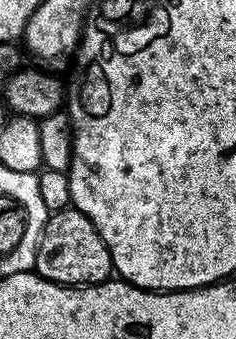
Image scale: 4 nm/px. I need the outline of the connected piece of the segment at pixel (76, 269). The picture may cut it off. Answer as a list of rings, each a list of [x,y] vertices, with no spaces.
[[[71,206],[59,212],[51,212],[47,218],[36,250],[34,271],[54,284],[85,286],[102,284],[111,279],[114,263],[96,226],[92,226],[90,219],[77,206]]]

